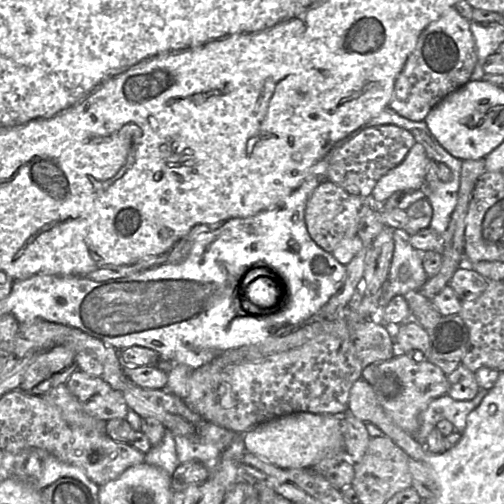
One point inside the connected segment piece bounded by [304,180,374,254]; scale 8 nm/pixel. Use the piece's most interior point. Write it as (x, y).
(331, 215)

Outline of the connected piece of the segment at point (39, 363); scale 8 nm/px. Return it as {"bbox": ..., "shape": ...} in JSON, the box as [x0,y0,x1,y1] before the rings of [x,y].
{"bbox":[19,345,76,394],"shape":[[[58,345],[41,351],[28,366],[19,390],[30,394],[44,394],[65,384],[76,369],[75,352],[69,346]]]}

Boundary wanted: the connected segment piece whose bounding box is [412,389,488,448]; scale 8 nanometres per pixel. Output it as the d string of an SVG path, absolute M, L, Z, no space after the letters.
M481 389L473 399L468 401L457 401L447 394L434 399L420 413L419 430L412 437L426 448L428 434L436 427L439 421L445 419L454 425L455 431L463 434L468 415L480 405L487 391Z

